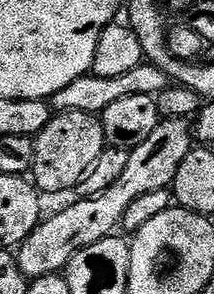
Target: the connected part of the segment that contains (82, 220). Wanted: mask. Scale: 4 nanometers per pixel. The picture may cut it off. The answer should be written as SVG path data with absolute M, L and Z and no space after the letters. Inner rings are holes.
M162 120L140 146L130 149L128 166L124 174L108 186L99 196L88 196L75 199L75 204L67 206L63 212L55 216L47 215L32 230L30 237L19 244L16 249L20 270L28 278L52 276L61 273L67 262L84 246L92 246L92 242L100 242L111 235L121 225L124 210L136 202L143 194L152 194L152 190L170 188L176 178L176 170L180 170L180 162L188 158L196 141L190 120Z

